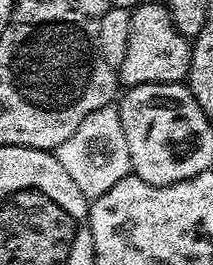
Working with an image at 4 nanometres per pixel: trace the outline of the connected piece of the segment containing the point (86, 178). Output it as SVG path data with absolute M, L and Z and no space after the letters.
M108 105L89 113L89 117L77 125L70 137L61 141L53 154L61 169L73 177L73 185L77 185L88 200L101 197L101 193L109 193L109 189L113 189L113 185L131 171L128 142L125 141L118 106Z

